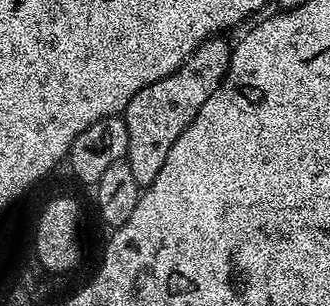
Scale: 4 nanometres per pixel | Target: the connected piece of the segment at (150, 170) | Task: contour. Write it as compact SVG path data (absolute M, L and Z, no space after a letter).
M215 36L204 40L168 76L156 80L156 84L148 84L148 88L140 88L136 96L126 106L124 117L128 128L128 148L124 161L129 164L132 176L138 181L139 187L145 188L156 180L156 172L164 168L164 160L168 160L168 151L176 140L180 140L180 132L196 120L196 112L204 108L204 100L220 88L230 63L231 43L225 42L225 37Z

